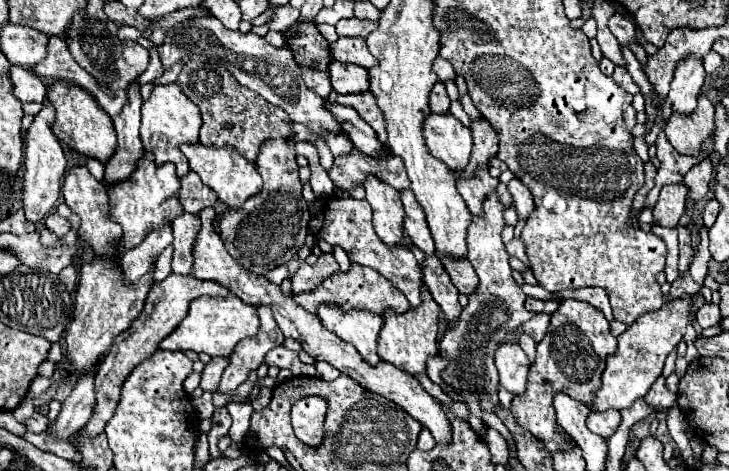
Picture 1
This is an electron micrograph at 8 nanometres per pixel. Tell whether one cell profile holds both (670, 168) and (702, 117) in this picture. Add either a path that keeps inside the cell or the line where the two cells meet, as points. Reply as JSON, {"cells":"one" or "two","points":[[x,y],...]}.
{"cells":"two","points":[[664,129],[666,139],[669,139],[673,148],[679,154],[685,156],[699,157],[702,155],[702,143],[713,137]]}

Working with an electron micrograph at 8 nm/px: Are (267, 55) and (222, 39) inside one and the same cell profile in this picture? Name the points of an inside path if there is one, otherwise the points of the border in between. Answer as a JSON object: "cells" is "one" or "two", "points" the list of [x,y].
{"cells":"one","points":[[244,47]]}

